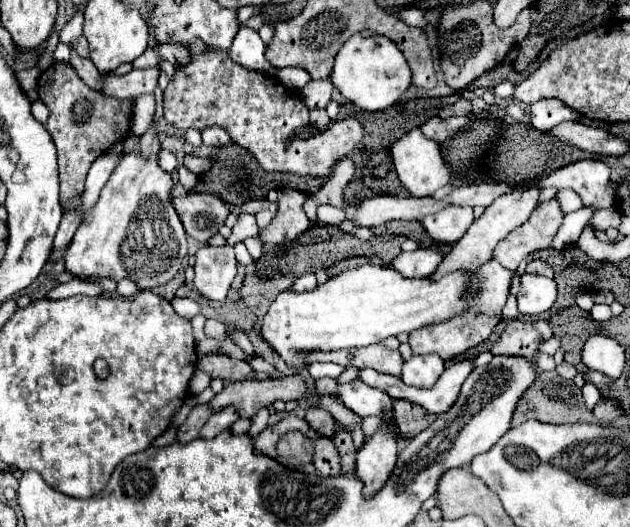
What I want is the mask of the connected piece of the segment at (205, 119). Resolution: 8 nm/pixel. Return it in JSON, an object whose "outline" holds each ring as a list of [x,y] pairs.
{"outline":[[[191,42],[189,44],[191,52],[193,52],[193,60],[187,66],[177,68],[175,78],[169,82],[167,90],[165,90],[165,120],[169,120],[175,128],[179,130],[189,130],[189,128],[207,128],[207,126],[223,126],[231,140],[237,142],[239,146],[245,146],[251,154],[255,150],[255,146],[263,148],[267,144],[287,144],[287,140],[291,138],[291,134],[299,128],[309,126],[309,108],[303,104],[303,100],[299,98],[299,94],[289,96],[287,88],[281,86],[274,77],[255,72],[255,70],[247,70],[245,66],[237,66],[229,54],[225,50],[213,50],[209,46],[203,46],[203,42]]]}

